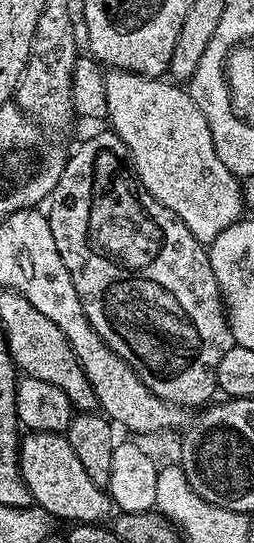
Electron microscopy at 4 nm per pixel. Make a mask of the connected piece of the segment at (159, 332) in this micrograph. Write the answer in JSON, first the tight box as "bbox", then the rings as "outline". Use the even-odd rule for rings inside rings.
{"bbox":[48,132,235,408],"outline":[[[107,132],[107,134],[94,134],[87,142],[80,143],[78,151],[75,154],[71,153],[66,159],[64,172],[60,176],[56,188],[49,196],[49,206],[48,217],[50,219],[50,227],[52,228],[52,240],[56,240],[56,252],[60,252],[60,260],[64,260],[64,268],[68,268],[68,276],[72,276],[72,284],[76,284],[76,296],[80,296],[80,304],[84,308],[84,312],[88,316],[92,328],[96,328],[96,332],[104,340],[104,344],[108,348],[112,348],[112,352],[116,352],[116,356],[120,356],[125,360],[132,368],[132,372],[136,372],[136,376],[140,376],[140,380],[152,393],[160,396],[160,400],[171,402],[172,405],[179,408],[187,408],[186,406],[194,406],[193,408],[205,407],[215,397],[213,394],[216,394],[218,390],[218,365],[220,364],[220,360],[224,360],[224,352],[228,352],[235,345],[230,325],[226,319],[226,308],[222,304],[222,293],[216,284],[216,276],[212,272],[212,264],[210,263],[210,255],[207,247],[203,243],[198,242],[196,236],[192,236],[192,232],[188,232],[188,224],[184,224],[184,220],[180,220],[180,216],[176,216],[176,212],[164,208],[164,204],[160,204],[160,200],[156,200],[156,196],[152,196],[152,192],[148,192],[148,188],[144,188],[144,184],[138,179],[138,174],[134,171],[134,161],[130,158],[130,153],[124,144],[124,140],[120,140],[118,134]],[[114,160],[118,162],[118,166],[120,166],[120,170],[122,170],[122,174],[126,178],[126,184],[128,184],[128,188],[124,192],[126,192],[126,196],[130,196],[130,204],[134,208],[132,216],[136,216],[136,214],[144,216],[160,232],[160,248],[154,248],[154,250],[158,250],[158,256],[150,258],[142,266],[124,264],[116,256],[100,250],[96,246],[96,240],[94,240],[92,212],[94,212],[94,200],[96,200],[96,196],[94,196],[94,192],[96,192],[96,164],[98,164],[98,170],[114,170],[116,168]],[[160,254],[168,254],[168,266],[160,266]]]}

